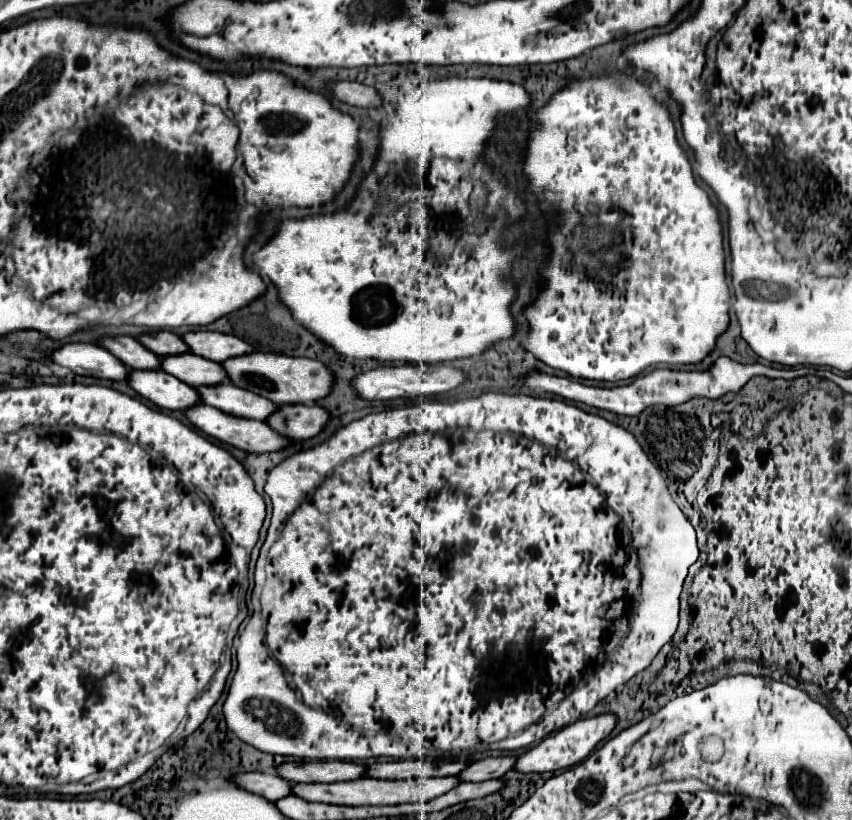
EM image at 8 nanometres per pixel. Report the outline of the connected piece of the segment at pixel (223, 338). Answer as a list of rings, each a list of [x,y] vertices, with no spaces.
[[[191,331],[183,335],[183,341],[189,343],[195,355],[205,357],[209,361],[217,361],[217,363],[255,351],[255,347],[249,345],[247,341],[235,335],[225,335],[217,331]]]

